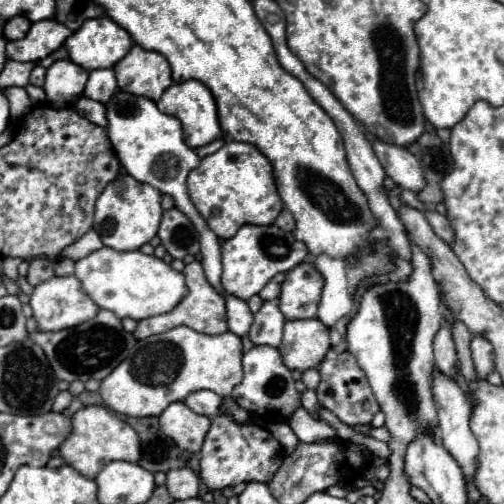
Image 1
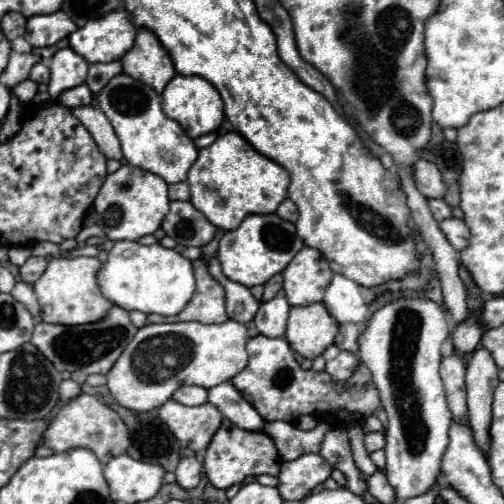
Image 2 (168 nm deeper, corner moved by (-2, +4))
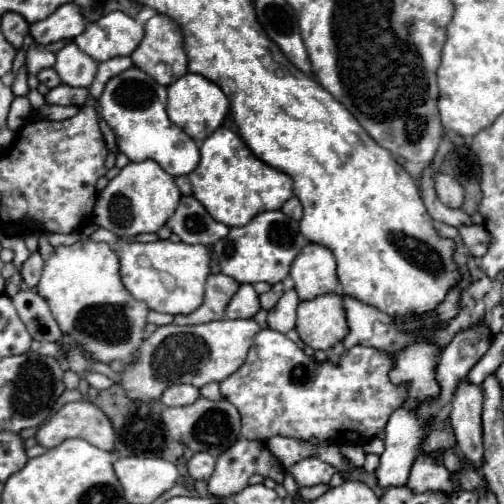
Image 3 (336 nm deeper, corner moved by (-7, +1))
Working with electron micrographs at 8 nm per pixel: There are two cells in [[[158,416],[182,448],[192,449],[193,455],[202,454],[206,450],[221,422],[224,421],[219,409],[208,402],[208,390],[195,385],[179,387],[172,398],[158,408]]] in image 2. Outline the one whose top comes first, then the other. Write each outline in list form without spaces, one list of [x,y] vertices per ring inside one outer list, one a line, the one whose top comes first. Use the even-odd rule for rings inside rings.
[[[195,385],[179,387],[172,399],[187,406],[204,405],[208,402],[208,390]]]
[[[172,398],[158,408],[158,416],[182,448],[192,449],[193,455],[202,454],[206,450],[224,421],[219,409],[209,402],[187,406]]]

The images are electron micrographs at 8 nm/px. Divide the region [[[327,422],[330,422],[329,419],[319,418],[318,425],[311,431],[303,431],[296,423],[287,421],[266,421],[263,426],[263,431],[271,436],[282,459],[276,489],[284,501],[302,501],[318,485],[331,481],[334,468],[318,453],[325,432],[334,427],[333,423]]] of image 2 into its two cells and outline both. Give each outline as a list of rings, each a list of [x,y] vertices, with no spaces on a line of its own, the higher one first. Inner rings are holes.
[[[319,418],[311,431],[303,431],[294,422],[266,421],[263,431],[271,436],[282,461],[292,461],[307,452],[318,453],[320,443],[329,428],[334,427],[329,419]]]
[[[307,452],[305,455],[297,457],[297,459],[292,459],[292,461],[281,462],[276,489],[279,490],[279,494],[281,494],[281,498],[284,501],[302,501],[318,485],[321,485],[321,483],[324,484],[326,481],[331,481],[330,475],[333,469],[321,454]]]

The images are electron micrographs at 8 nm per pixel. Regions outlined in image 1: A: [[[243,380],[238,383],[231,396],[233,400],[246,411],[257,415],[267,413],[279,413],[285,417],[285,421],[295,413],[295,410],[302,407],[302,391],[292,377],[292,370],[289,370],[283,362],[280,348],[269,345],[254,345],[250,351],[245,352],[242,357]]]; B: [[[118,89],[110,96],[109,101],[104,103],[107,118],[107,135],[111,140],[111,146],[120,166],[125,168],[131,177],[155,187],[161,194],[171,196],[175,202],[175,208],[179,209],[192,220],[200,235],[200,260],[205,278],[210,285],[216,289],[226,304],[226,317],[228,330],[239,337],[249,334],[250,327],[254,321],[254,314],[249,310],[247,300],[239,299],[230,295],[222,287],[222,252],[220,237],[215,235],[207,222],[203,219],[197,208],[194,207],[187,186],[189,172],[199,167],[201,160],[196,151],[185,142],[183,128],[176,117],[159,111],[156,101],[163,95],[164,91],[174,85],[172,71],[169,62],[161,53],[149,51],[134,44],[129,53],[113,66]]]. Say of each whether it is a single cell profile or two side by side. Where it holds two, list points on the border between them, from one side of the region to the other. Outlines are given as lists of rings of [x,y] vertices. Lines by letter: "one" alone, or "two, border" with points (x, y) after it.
A: one
B: two, border (118, 88), (120, 87), (134, 94), (147, 96), (155, 102)

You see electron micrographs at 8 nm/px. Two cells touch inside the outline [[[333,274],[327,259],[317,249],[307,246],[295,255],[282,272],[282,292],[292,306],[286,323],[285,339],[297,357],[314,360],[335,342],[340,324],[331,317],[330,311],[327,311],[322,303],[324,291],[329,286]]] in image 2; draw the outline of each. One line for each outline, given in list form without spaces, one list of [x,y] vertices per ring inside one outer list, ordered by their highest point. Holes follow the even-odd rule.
[[[304,246],[282,272],[282,292],[293,307],[322,303],[333,274],[317,249]]]
[[[323,303],[292,306],[285,339],[297,357],[314,360],[334,344],[339,325]]]

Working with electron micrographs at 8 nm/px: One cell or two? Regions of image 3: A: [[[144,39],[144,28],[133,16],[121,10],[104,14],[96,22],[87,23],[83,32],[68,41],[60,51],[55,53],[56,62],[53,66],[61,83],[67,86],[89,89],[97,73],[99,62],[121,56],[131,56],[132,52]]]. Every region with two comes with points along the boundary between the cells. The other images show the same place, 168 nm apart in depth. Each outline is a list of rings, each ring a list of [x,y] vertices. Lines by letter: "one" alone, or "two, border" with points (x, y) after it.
A: two, border (72, 41), (85, 53), (97, 63)

